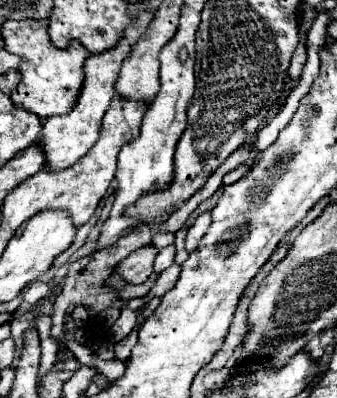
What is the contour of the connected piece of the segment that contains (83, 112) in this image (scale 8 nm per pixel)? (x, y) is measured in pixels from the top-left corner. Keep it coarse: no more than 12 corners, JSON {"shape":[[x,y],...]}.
{"shape":[[151,16],[111,52],[85,60],[85,80],[67,116],[47,118],[45,170],[73,166],[97,142],[125,56]]}

